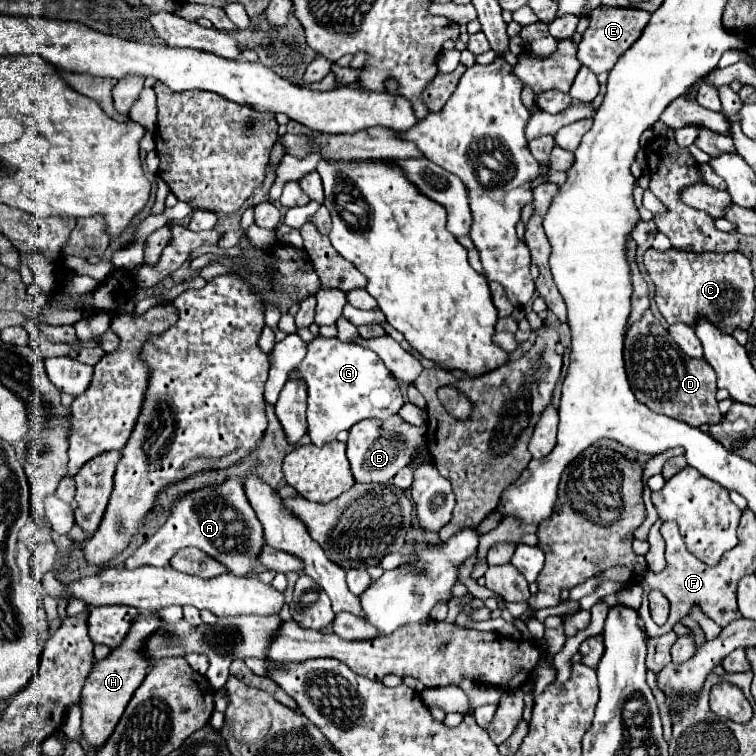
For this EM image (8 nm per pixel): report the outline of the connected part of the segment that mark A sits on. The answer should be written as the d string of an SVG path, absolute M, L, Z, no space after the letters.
M228 479L218 487L206 487L200 489L180 501L174 503L172 513L164 527L156 535L152 535L148 541L144 541L132 557L126 559L124 567L136 569L142 565L152 567L164 567L170 563L174 553L184 547L198 547L204 553L212 555L216 561L228 567L234 575L248 575L250 569L254 569L256 555L260 553L264 543L260 521L256 519L256 513L252 511L244 487L238 479Z

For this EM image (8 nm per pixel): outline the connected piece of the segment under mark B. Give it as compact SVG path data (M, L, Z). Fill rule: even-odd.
M392 415L388 419L366 419L348 431L348 461L358 483L390 483L392 477L410 461L414 449L424 443L426 425L414 427Z

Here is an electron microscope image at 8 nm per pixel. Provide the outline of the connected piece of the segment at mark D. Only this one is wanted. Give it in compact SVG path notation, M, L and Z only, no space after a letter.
M646 311L640 321L632 323L624 343L626 373L638 403L650 407L656 413L684 421L692 427L716 425L722 415L716 401L716 373L708 367L706 359L688 357L658 323L652 311Z

